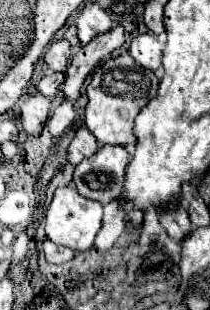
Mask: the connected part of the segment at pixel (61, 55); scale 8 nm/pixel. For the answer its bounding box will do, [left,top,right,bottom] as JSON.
[43,39,71,71]

